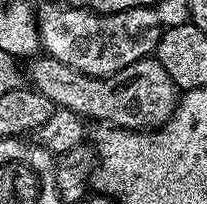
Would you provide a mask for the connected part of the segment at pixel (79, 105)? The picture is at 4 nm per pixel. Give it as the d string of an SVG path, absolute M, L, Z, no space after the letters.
M46 54L36 55L30 64L31 88L52 100L56 108L76 112L88 121L99 120L95 122L102 122L112 128L154 130L166 124L175 112L175 83L173 78L169 78L169 74L165 74L165 66L161 66L154 58L133 62L125 66L125 70L106 78L74 72L69 66Z

